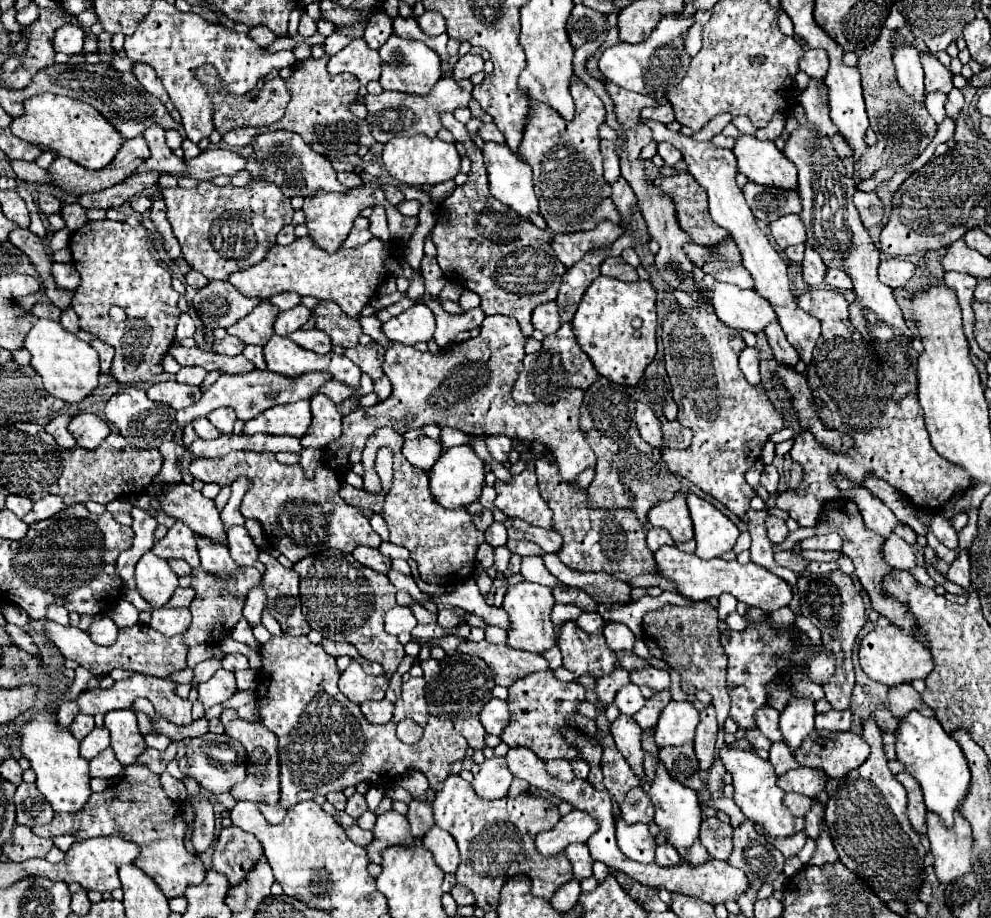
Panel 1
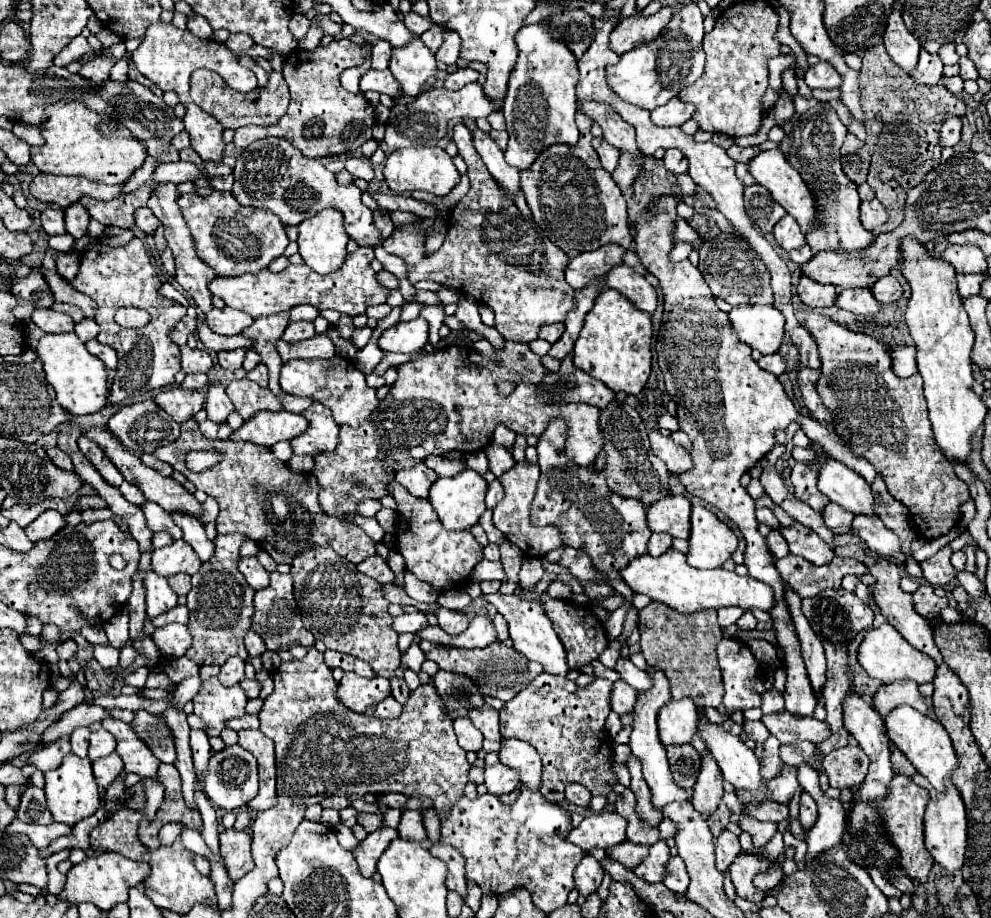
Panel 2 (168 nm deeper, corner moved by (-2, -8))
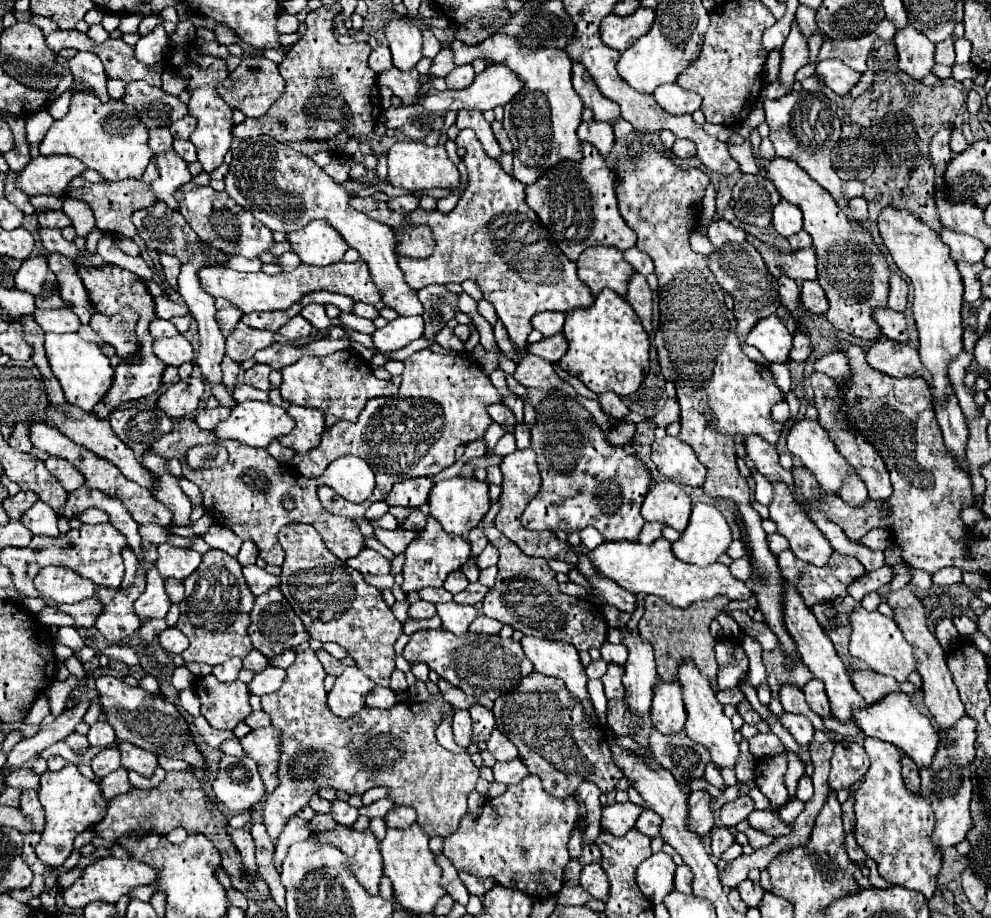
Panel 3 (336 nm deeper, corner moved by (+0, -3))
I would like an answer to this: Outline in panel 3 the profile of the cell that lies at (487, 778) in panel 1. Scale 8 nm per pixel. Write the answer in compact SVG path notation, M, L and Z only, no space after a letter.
M520 758L510 760L510 762L496 762L496 766L492 768L492 772L494 772L496 782L506 784L506 786L508 784L518 784L520 780L524 780L530 774L528 768L524 766L524 762Z

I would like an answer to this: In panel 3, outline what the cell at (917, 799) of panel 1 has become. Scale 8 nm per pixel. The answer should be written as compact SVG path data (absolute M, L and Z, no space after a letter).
M866 738L866 754L870 768L856 790L856 826L854 838L858 846L878 864L878 872L894 886L904 886L932 898L936 890L936 876L942 864L942 850L930 840L936 824L928 798L910 794L900 776L900 752L894 744Z

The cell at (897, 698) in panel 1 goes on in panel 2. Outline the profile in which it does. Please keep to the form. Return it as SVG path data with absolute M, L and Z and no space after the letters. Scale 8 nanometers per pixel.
M894 681L888 685L882 685L876 691L874 697L874 709L886 717L892 709L896 709L898 705L910 705L920 713L928 713L928 705L926 699L922 697L922 693L918 691L918 683L914 681Z

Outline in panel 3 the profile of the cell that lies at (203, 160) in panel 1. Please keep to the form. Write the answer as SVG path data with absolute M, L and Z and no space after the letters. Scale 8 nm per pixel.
M154 162L144 172L142 180L120 180L120 182L92 184L92 182L86 182L84 178L76 176L76 180L72 180L72 184L68 184L64 198L72 198L72 200L80 200L80 202L88 204L90 210L94 212L96 226L102 232L106 232L106 234L120 234L124 238L134 238L136 236L136 228L132 224L132 214L136 210L148 208L148 206L152 206L156 202L156 196L150 190L150 182L158 179L159 176L158 168L154 166Z

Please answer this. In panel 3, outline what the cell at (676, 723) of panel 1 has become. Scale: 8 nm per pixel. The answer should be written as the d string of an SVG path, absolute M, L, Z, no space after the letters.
M676 680L656 682L650 712L652 712L652 724L658 732L676 734L684 730L686 708L682 704L682 688Z

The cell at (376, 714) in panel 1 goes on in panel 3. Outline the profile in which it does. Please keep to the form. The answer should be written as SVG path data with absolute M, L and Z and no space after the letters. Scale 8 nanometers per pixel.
M376 686L366 696L366 706L372 706L372 708L392 708L394 704L396 704L396 694L390 688Z

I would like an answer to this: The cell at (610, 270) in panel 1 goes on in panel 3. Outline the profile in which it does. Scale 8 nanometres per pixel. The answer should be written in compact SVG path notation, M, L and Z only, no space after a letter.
M638 272L632 276L628 284L628 304L634 308L634 312L640 316L642 326L646 332L652 330L652 290L646 284L646 278Z

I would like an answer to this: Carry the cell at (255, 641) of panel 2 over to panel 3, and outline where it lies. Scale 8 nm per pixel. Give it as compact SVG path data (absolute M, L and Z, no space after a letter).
M252 650L252 652L244 658L244 668L246 668L246 670L252 670L254 674L262 672L266 666L268 666L268 658L262 656L258 650Z

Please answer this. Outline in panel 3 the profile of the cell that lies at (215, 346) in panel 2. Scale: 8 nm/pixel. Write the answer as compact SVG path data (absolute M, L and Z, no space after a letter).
M238 322L234 332L226 338L226 354L242 364L244 360L252 358L256 350L262 350L274 342L274 334L268 330L254 330L246 324Z

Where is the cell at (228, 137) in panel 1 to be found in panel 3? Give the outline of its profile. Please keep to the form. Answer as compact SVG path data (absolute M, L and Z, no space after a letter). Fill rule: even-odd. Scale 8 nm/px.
M322 6L320 10L310 12L306 16L304 36L298 38L298 42L288 48L284 62L278 66L280 76L284 76L284 82L286 82L284 96L280 96L280 100L276 100L276 104L272 104L272 108L266 112L266 116L260 116L258 120L246 118L244 122L236 124L232 128L234 136L252 138L252 136L268 134L268 136L276 138L278 142L302 142L302 140L328 140L330 136L336 136L338 132L348 132L350 136L354 136L354 134L366 136L374 130L374 126L380 118L380 112L382 112L382 104L380 104L380 92L378 92L378 84L376 84L376 72L368 68L370 46L366 42L354 42L348 46L338 44L338 40L334 36L334 26L332 26L334 16L338 12L340 12L340 6L332 6L332 8ZM278 120L282 120L284 126L280 126Z

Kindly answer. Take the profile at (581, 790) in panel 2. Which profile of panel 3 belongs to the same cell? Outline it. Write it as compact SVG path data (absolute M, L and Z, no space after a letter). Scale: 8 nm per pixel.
M586 782L586 784L580 784L578 788L578 796L582 798L584 806L586 806L586 822L588 822L588 828L586 828L586 838L594 844L596 836L600 834L600 812L602 812L602 806L600 806L600 788L596 788L596 784L592 782Z

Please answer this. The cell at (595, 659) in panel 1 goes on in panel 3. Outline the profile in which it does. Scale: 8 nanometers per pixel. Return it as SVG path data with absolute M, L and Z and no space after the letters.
M492 502L490 510L480 522L480 528L484 530L488 542L500 550L498 580L494 588L488 590L488 596L482 602L482 612L488 618L494 618L502 624L512 626L514 630L520 630L522 634L534 634L548 640L552 638L552 640L568 642L578 652L600 648L608 632L608 624L602 616L602 608L590 600L562 594L558 588L556 572L548 566L548 560L526 556L500 530L494 528L494 518L498 510L500 510L500 502Z

